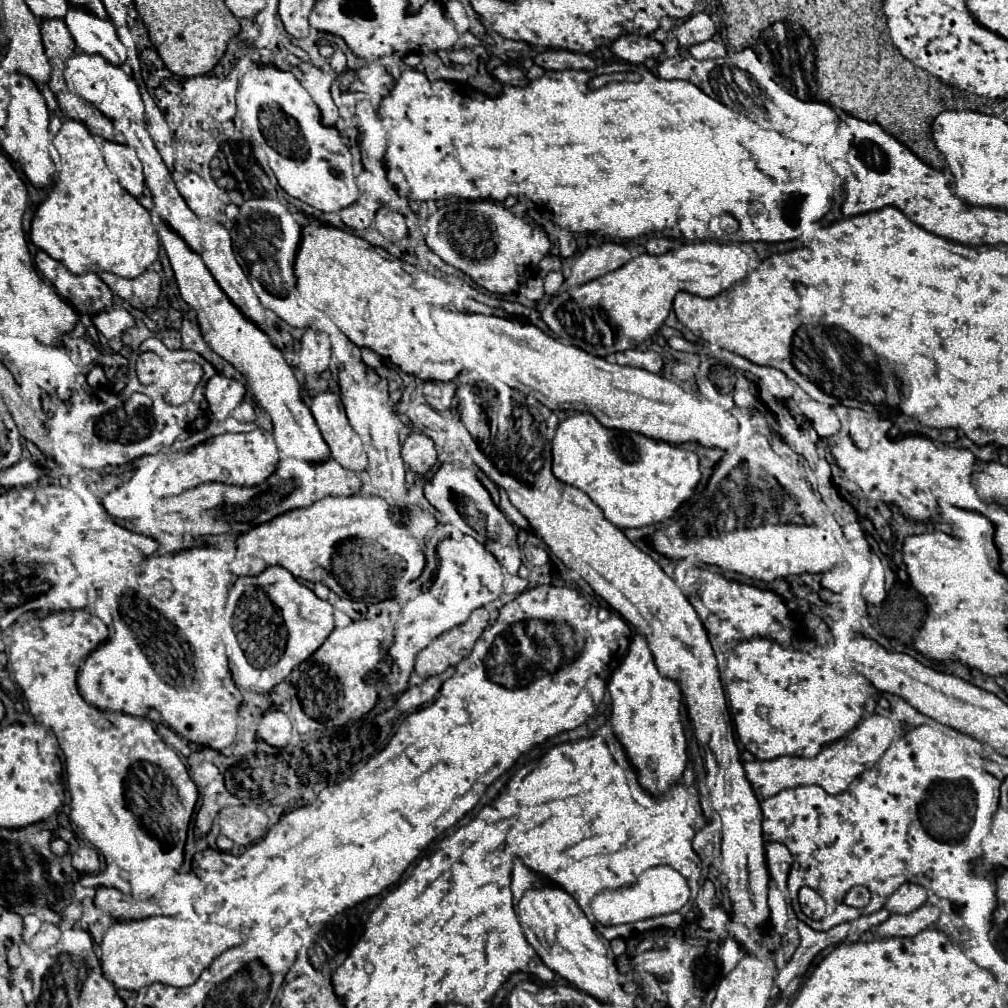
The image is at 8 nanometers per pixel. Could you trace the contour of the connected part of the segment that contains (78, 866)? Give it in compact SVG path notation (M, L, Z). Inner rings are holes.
M79 846L71 858L73 858L73 868L79 874L93 874L100 870L99 852L93 848Z

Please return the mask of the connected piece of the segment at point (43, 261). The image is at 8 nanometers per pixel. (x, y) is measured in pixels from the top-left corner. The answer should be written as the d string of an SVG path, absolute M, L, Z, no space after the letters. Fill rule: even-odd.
M39 250L35 256L39 270L49 278L59 296L67 300L81 314L93 316L111 306L111 290L99 278L97 272L73 274L61 262L51 258L45 250Z

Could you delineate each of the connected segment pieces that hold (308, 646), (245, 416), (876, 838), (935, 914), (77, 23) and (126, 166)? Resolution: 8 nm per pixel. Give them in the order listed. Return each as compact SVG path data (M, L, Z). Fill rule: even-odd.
M271 566L257 576L241 576L239 580L245 586L235 608L239 634L235 632L233 616L233 638L225 640L227 656L235 666L237 684L243 690L267 694L291 674L293 666L307 660L327 640L335 628L335 610L327 600L315 596L311 586L301 584L291 572L279 566ZM237 636L245 636L247 640L241 642Z
M241 402L241 404L231 412L231 416L233 416L235 420L239 420L239 422L253 422L253 420L255 420L255 410L251 408L249 402Z
M917 726L917 728L911 728L905 736L897 738L897 740L889 746L889 750L885 752L885 756L883 756L871 770L865 770L859 778L855 778L843 794L831 796L831 794L823 792L821 786L797 786L797 788L783 790L783 792L779 792L779 794L775 794L775 796L771 796L771 798L765 798L765 800L761 802L761 808L763 808L763 834L765 834L765 840L769 840L769 842L781 842L781 844L785 844L785 846L791 850L791 854L793 854L793 866L791 866L789 880L787 880L787 896L789 896L789 900L797 906L797 892L799 892L799 888L801 888L801 886L809 886L809 888L817 890L817 892L825 898L825 902L827 902L827 912L825 912L825 916L823 916L821 920L809 920L809 918L805 918L805 916L797 910L799 918L803 918L803 920L805 920L811 928L815 928L815 930L829 930L829 928L833 928L835 924L853 922L853 920L857 920L857 918L863 916L863 914L871 914L871 912L879 910L881 906L885 906L887 898L889 898L903 882L917 882L917 884L925 886L927 890L931 890L933 894L937 894L939 898L945 898L945 900L949 900L949 902L967 902L967 900L969 900L969 892L973 890L973 882L979 880L979 878L975 878L975 876L979 875L973 872L973 862L975 862L975 860L979 858L979 854L981 854L981 840L983 840L983 838L989 834L989 830L991 830L991 820L993 820L993 816L995 816L995 812L997 812L999 788L1001 788L1001 782L999 782L993 774L989 774L985 768L975 766L975 764L971 762L971 758L967 756L967 752L965 752L951 736L947 736L947 734L943 734L943 732L935 730L935 728L929 728L929 726ZM853 886L867 886L867 888L871 890L871 894L873 894L871 904L867 904L867 906L861 908L861 910L841 904L841 898L843 898Z
M923 904L909 914L891 914L881 926L877 926L879 936L917 936L941 916L941 910L933 904Z
M71 8L65 22L83 54L103 56L111 64L125 64L127 52L111 20L97 18L91 10Z
M107 142L103 152L105 152L105 160L107 160L109 168L117 174L123 188L131 196L141 198L147 182L145 182L145 174L143 174L143 164L141 164L135 148L131 148L129 144Z

